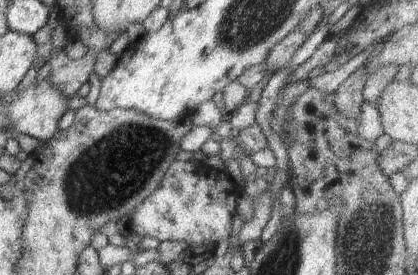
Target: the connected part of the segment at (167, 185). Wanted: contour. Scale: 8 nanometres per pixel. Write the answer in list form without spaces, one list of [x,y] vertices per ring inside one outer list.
[[[174,161],[166,171],[159,187],[144,202],[141,202],[130,215],[128,234],[150,236],[158,242],[186,242],[191,250],[214,249],[220,242],[228,241],[232,232],[232,216],[236,213],[236,198],[240,194],[239,184],[223,170],[216,170],[208,165],[194,166],[190,161]]]

